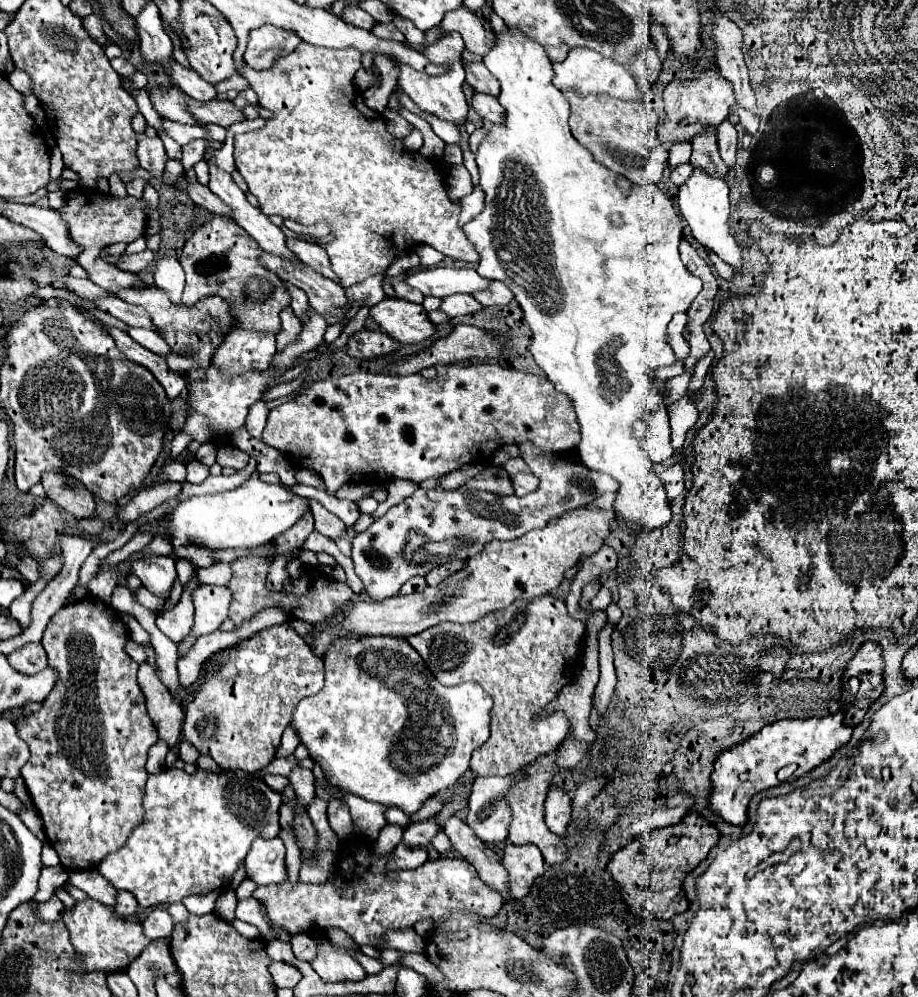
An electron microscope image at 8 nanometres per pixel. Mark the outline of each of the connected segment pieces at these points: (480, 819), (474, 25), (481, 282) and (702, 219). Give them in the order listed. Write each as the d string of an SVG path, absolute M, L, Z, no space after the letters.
M478 777L468 799L470 811L466 823L486 845L500 843L508 835L510 811L504 807L504 799L500 799L504 787L508 787L506 777Z
M458 7L454 11L448 11L444 15L444 21L440 23L440 35L448 35L452 31L458 31L466 43L466 49L476 55L486 55L486 29L478 15L468 11L466 7Z
M434 267L422 269L404 279L404 283L412 289L418 289L424 297L444 298L454 293L472 293L480 291L488 285L484 277L480 277L474 269L452 269L452 267Z
M694 167L690 179L680 187L678 191L678 207L680 207L680 215L686 219L686 223L692 229L694 239L712 249L714 253L718 253L728 265L732 265L734 269L740 269L742 265L742 257L740 257L740 247L734 241L730 229L728 229L728 217L730 217L730 201L728 201L728 185L724 179Z

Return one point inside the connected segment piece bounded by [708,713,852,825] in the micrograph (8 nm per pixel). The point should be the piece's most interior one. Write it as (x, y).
(807, 742)

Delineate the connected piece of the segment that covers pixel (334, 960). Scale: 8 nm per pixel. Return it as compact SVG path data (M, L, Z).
M332 943L318 945L320 953L310 963L324 981L362 981L364 969L346 953L336 949Z

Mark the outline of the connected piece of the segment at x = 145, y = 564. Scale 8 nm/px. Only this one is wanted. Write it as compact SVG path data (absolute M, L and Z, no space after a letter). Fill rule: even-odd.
M146 555L130 561L130 573L154 595L168 595L176 579L175 560L164 555Z

